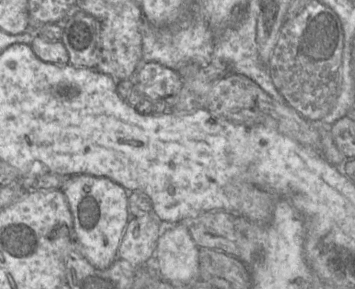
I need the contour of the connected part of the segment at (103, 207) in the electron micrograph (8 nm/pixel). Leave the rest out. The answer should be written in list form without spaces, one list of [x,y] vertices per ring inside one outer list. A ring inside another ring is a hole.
[[[76,175],[61,189],[71,210],[76,241],[83,256],[96,268],[106,269],[118,259],[118,249],[125,228],[131,218],[128,195],[123,186],[108,177]]]

